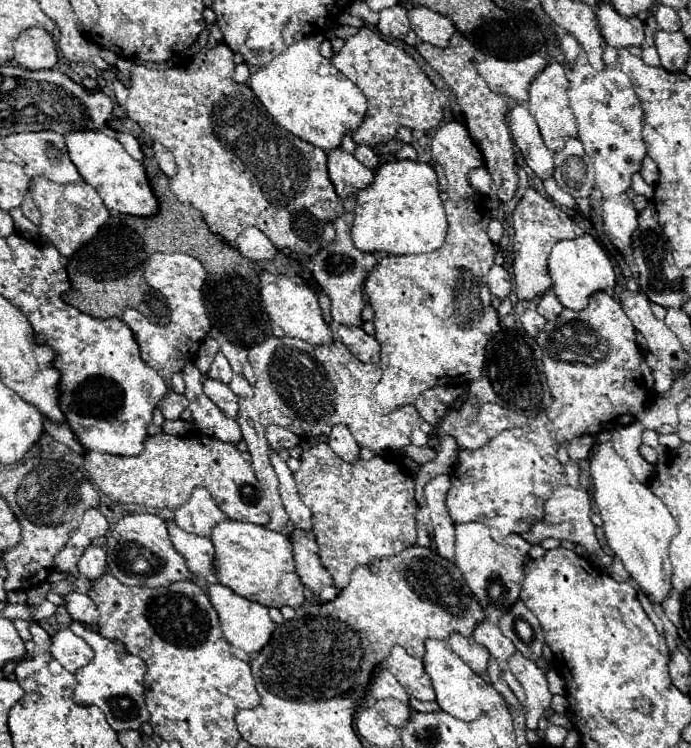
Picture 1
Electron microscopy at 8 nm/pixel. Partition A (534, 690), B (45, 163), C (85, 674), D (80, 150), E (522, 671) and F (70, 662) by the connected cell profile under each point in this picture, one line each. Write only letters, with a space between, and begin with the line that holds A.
A E
B
C
D
F

